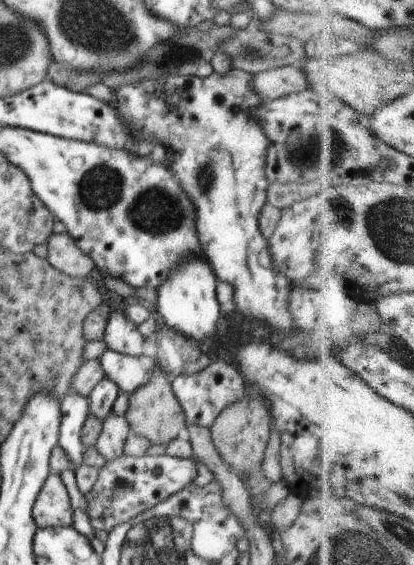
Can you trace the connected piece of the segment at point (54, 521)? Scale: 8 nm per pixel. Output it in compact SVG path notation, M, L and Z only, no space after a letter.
M59 474L47 477L32 510L33 520L39 528L72 526L74 514L68 490Z

